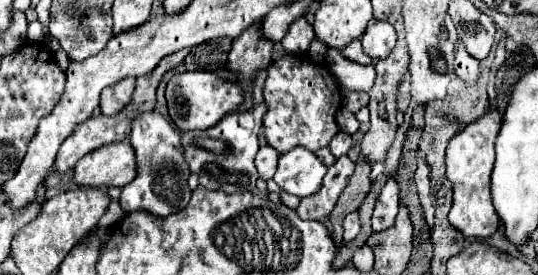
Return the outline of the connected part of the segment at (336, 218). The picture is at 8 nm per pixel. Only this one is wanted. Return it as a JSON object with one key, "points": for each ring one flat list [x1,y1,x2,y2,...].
{"points":[[360,160,356,164,356,170,348,182,348,186,344,188,344,192,340,194,332,214,330,214,330,224,332,224,332,236,334,240,340,244,342,242,342,220,346,214,358,210,358,206,362,204,362,200,366,198,366,194,370,192,370,172,372,166,366,160]]}

